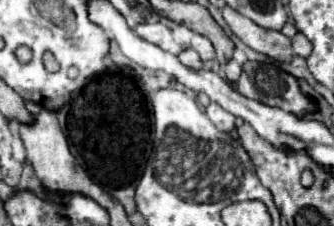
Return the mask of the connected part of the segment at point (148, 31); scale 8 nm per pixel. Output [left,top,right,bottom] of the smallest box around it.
[135,22,181,54]

